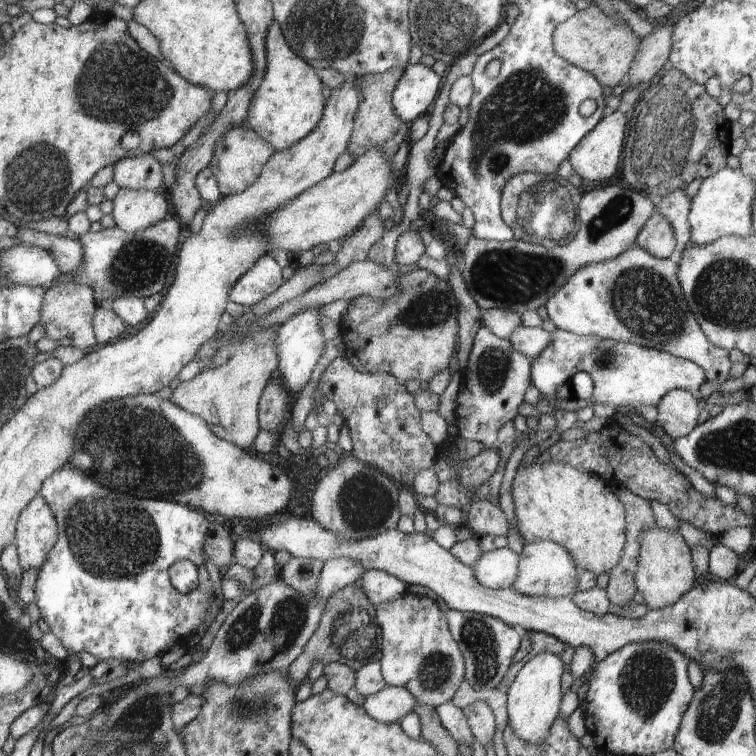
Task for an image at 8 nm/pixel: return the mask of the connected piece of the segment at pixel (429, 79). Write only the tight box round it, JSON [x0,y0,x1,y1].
[393,63,442,123]

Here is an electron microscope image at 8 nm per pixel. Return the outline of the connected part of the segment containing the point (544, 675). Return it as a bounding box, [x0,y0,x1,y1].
[507,652,564,745]

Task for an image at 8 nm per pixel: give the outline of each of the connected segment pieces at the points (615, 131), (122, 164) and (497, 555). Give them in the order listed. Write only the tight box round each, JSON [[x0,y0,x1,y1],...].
[[568,109,626,182],[113,153,167,189],[474,546,520,589]]

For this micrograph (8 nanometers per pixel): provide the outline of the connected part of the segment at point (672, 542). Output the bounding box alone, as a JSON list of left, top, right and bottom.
[634,524,696,610]

